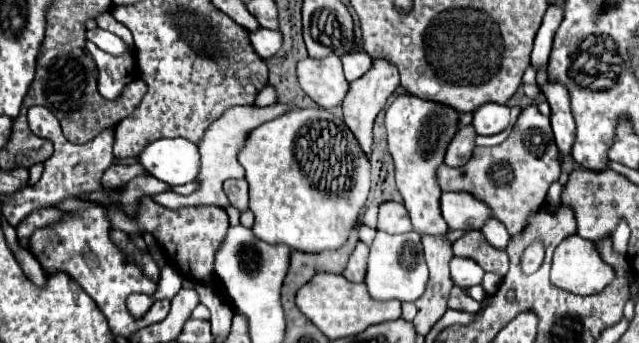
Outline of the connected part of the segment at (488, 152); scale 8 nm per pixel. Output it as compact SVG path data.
M527 106L519 114L509 138L499 146L479 146L477 158L471 158L465 166L451 168L443 164L437 170L443 192L463 190L487 202L493 210L493 218L499 218L511 236L523 230L527 218L543 204L549 184L553 184L559 174L559 152L553 140L551 122L549 116L543 116L537 110L537 106Z

